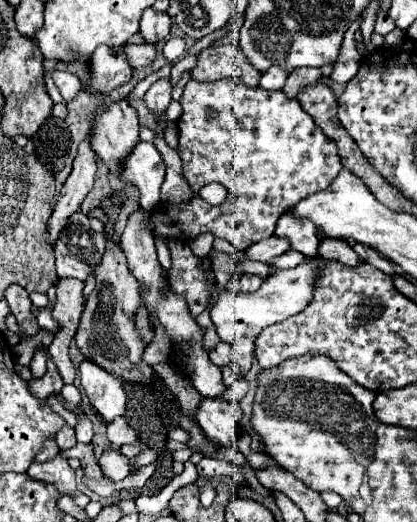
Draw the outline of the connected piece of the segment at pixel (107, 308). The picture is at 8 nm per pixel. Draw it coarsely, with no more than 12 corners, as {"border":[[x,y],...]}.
{"border":[[107,199],[107,251],[75,343],[123,383],[155,385],[135,329],[141,301]]}

